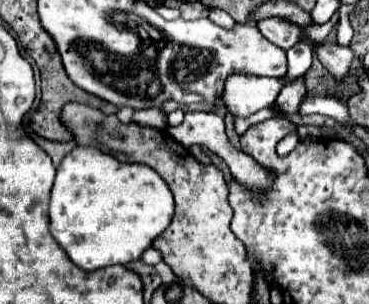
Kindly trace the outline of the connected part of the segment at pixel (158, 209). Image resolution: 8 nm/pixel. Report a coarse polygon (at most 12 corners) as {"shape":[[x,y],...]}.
{"shape":[[75,146],[49,230],[79,268],[139,260],[171,224],[147,164]]}

